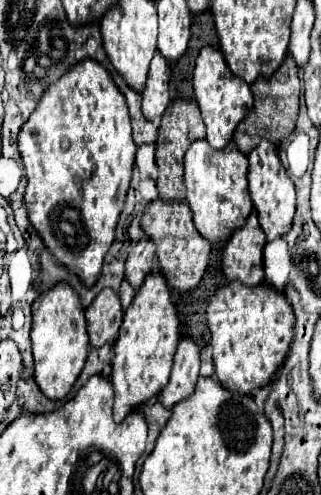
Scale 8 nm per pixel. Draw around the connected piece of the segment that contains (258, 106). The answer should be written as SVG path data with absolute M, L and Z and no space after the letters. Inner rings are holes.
M288 54L280 68L272 76L262 76L252 84L254 92L254 106L248 112L248 116L238 124L234 132L234 142L238 148L248 154L260 140L270 140L274 144L280 144L296 126L298 118L298 96L300 96L300 78L298 78L298 66Z

